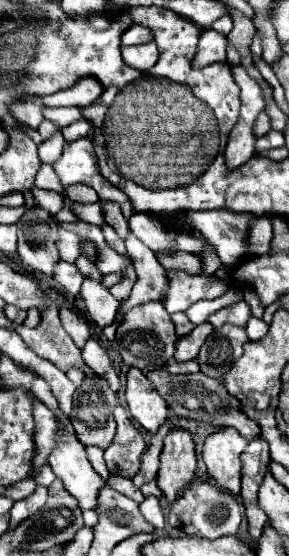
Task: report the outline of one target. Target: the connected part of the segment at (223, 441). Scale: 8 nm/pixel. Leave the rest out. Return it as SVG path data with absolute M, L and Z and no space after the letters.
M233 428L209 434L203 444L203 462L219 488L239 494L241 490L241 452L249 442Z

